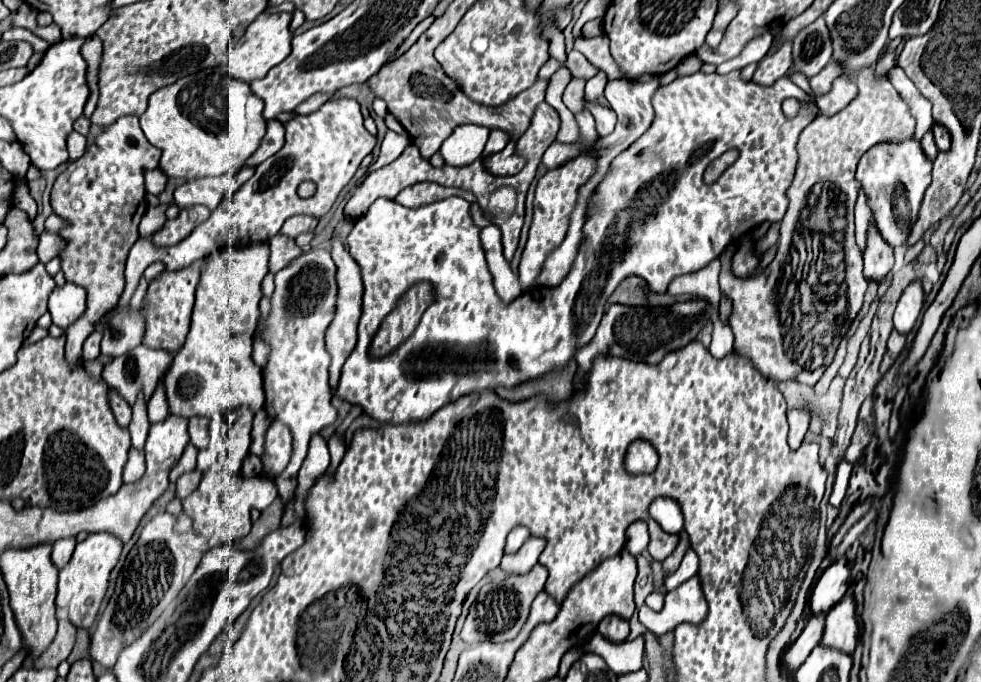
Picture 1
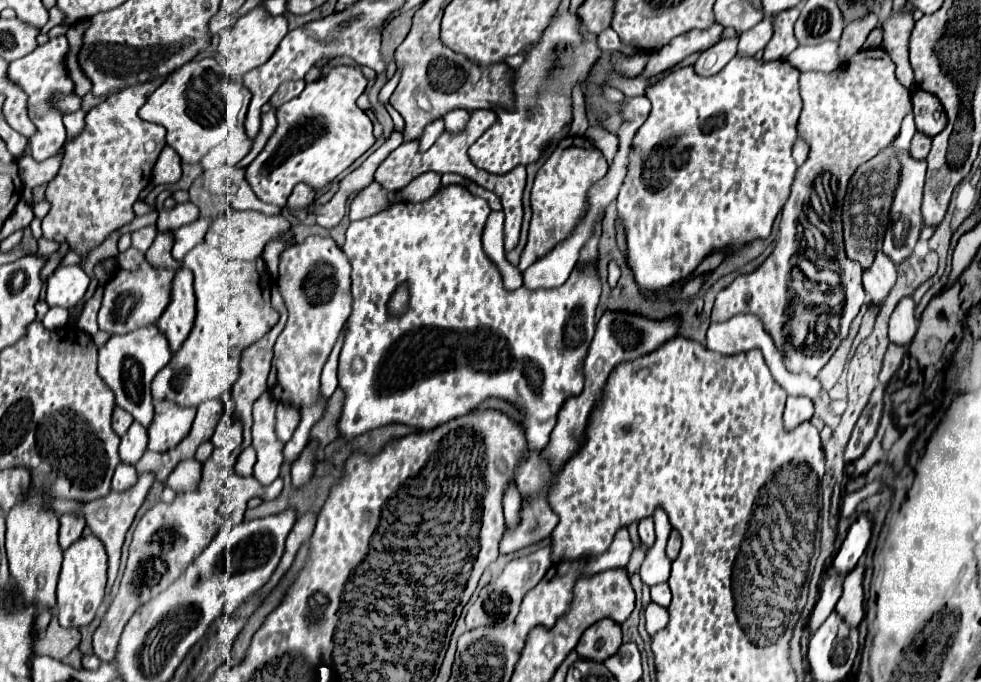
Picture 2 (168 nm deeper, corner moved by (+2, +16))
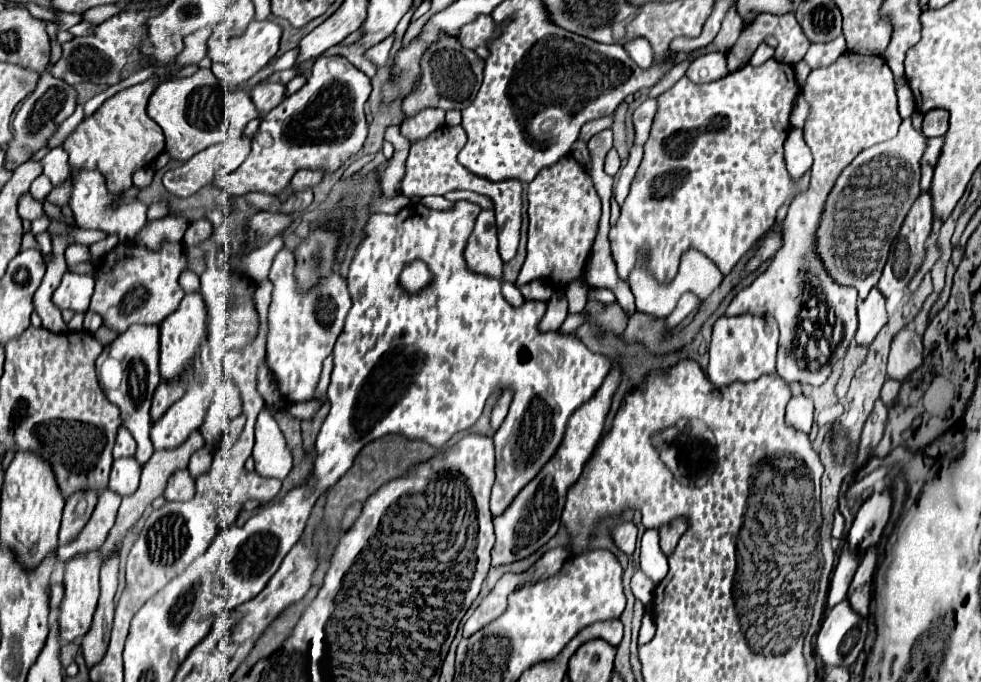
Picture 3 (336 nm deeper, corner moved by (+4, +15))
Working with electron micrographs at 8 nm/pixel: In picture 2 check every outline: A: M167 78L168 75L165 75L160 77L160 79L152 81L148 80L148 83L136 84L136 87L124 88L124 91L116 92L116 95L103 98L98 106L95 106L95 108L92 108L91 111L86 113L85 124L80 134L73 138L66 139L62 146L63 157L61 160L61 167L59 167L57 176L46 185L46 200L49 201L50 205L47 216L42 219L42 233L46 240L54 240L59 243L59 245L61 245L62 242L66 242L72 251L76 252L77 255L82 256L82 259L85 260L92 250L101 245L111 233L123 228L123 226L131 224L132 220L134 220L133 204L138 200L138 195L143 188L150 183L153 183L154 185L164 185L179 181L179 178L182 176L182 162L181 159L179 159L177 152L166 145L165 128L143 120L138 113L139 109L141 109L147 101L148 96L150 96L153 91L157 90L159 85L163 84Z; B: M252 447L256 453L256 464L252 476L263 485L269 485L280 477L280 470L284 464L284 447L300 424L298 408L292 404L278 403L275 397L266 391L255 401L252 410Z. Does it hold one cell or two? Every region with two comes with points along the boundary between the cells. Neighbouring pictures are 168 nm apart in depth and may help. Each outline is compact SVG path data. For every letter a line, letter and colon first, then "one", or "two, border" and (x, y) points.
A: two, border (166, 145), (152, 167), (152, 182)
B: two, border (278, 403), (275, 407), (275, 433), (284, 443)

